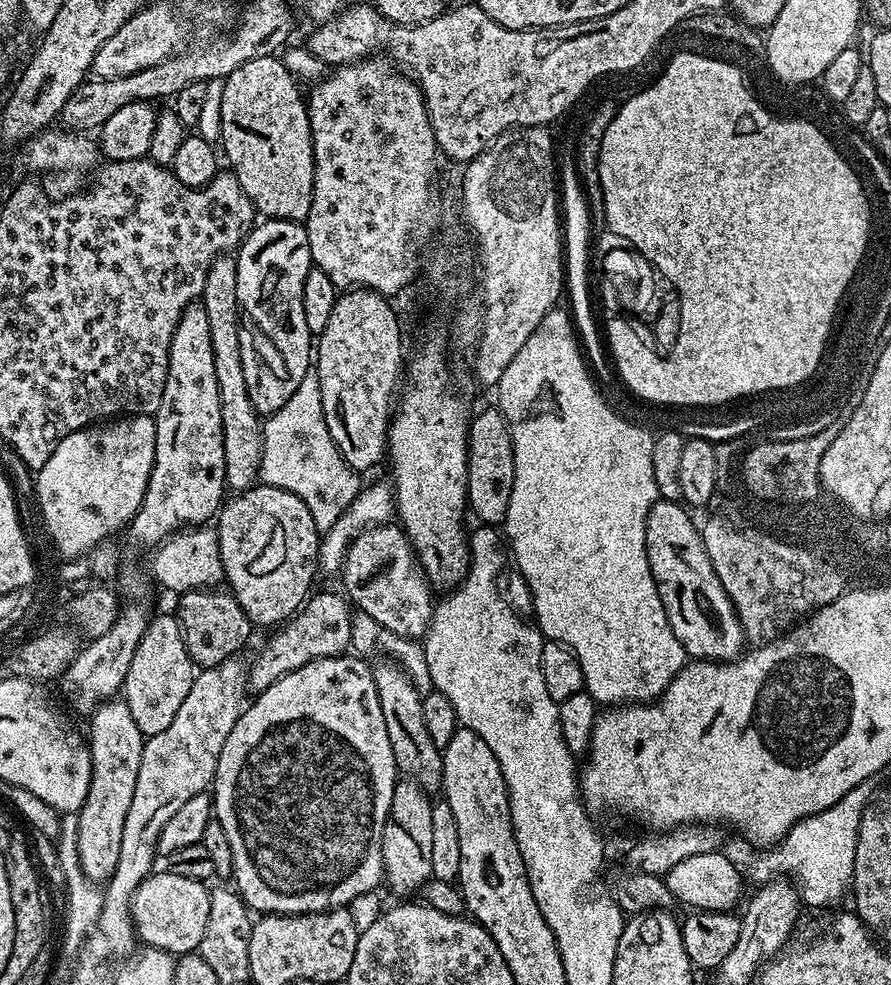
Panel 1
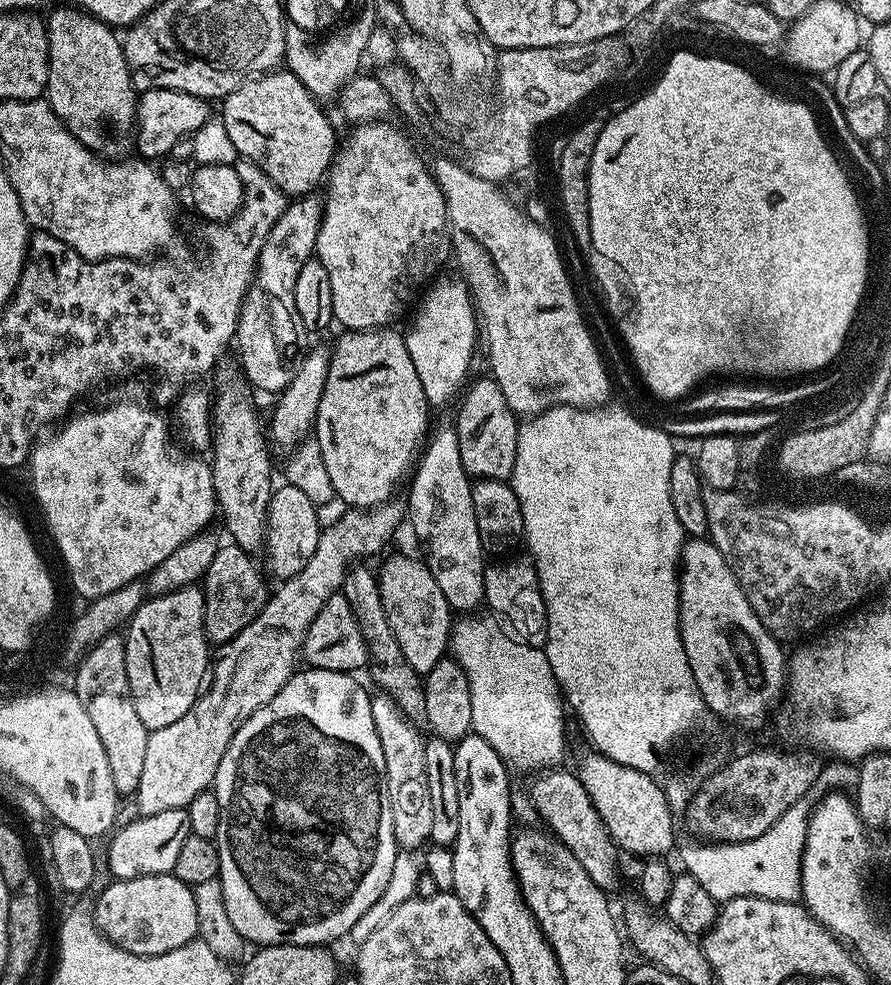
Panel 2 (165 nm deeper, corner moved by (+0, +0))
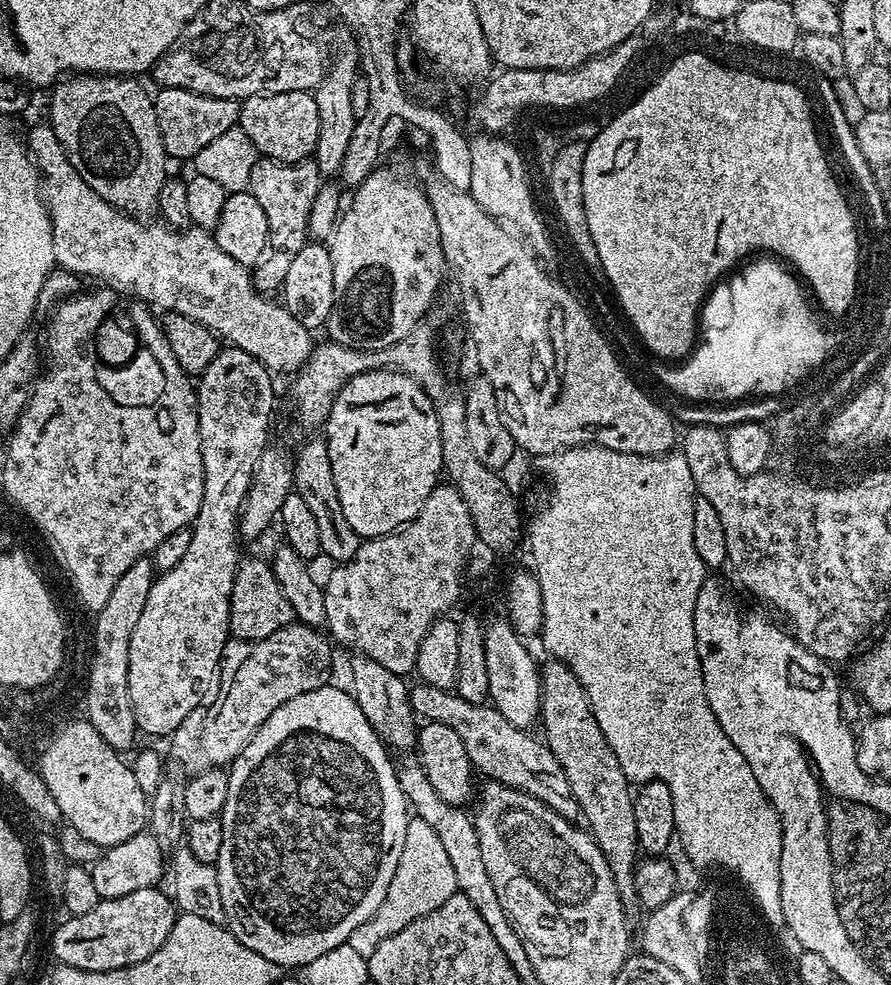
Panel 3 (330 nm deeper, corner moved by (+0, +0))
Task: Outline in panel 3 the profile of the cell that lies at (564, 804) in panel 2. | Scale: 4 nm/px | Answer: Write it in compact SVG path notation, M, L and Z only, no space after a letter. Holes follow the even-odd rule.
M416 682L411 685L408 694L408 705L421 721L450 726L462 738L462 746L466 746L466 754L470 758L473 769L480 772L489 781L505 784L511 788L522 790L534 798L538 798L548 808L553 808L567 820L575 821L578 809L572 799L568 784L563 778L564 767L554 758L548 745L536 740L527 731L510 726L502 714L493 708L491 703L471 704L459 696L454 690L439 688L433 684Z

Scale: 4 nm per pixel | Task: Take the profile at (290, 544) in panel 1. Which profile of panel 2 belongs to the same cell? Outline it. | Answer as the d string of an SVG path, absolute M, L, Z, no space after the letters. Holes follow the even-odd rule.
M285 483L284 488L277 487L268 504L268 522L264 534L264 552L268 556L268 568L277 576L277 581L290 579L310 558L314 558L314 550L318 546L318 538L322 531L317 505L302 494L294 485Z

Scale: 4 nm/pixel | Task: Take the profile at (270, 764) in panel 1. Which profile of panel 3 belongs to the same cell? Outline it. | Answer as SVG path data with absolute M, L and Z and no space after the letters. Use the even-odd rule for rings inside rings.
M325 686L318 690L310 690L306 694L298 694L298 698L290 698L262 722L262 726L246 742L246 746L237 754L227 769L230 790L226 793L226 806L220 811L222 822L222 854L218 854L218 862L214 865L218 874L218 890L222 890L222 910L224 924L228 931L242 942L242 946L250 946L254 954L262 954L262 958L270 958L270 962L280 965L281 969L303 969L304 965L314 962L314 958L322 958L330 950L340 944L346 944L350 934L362 922L366 922L382 906L382 898L386 898L386 890L390 890L390 878L394 878L394 870L398 870L398 858L402 858L402 845L406 843L406 826L410 819L410 809L405 801L396 777L397 765L392 764L389 749L383 740L366 722L366 714L352 697L351 691Z

